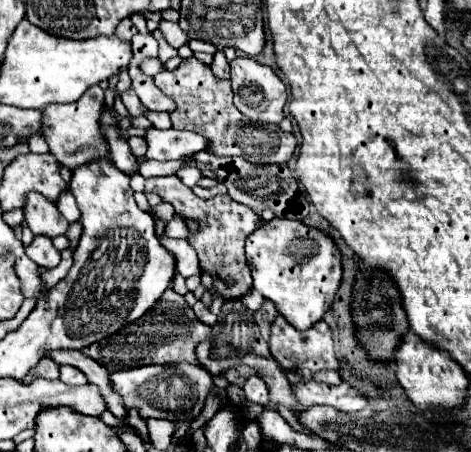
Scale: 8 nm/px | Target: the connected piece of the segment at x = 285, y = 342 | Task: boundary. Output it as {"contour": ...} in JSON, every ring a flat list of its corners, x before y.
{"contour":[[278,314,274,318,274,322,270,324,270,350,282,368,300,374,304,380,312,380,314,374,320,370,340,370,340,366,342,366,342,362,334,356,332,328,324,320,316,322,316,326,300,332,282,314]]}

